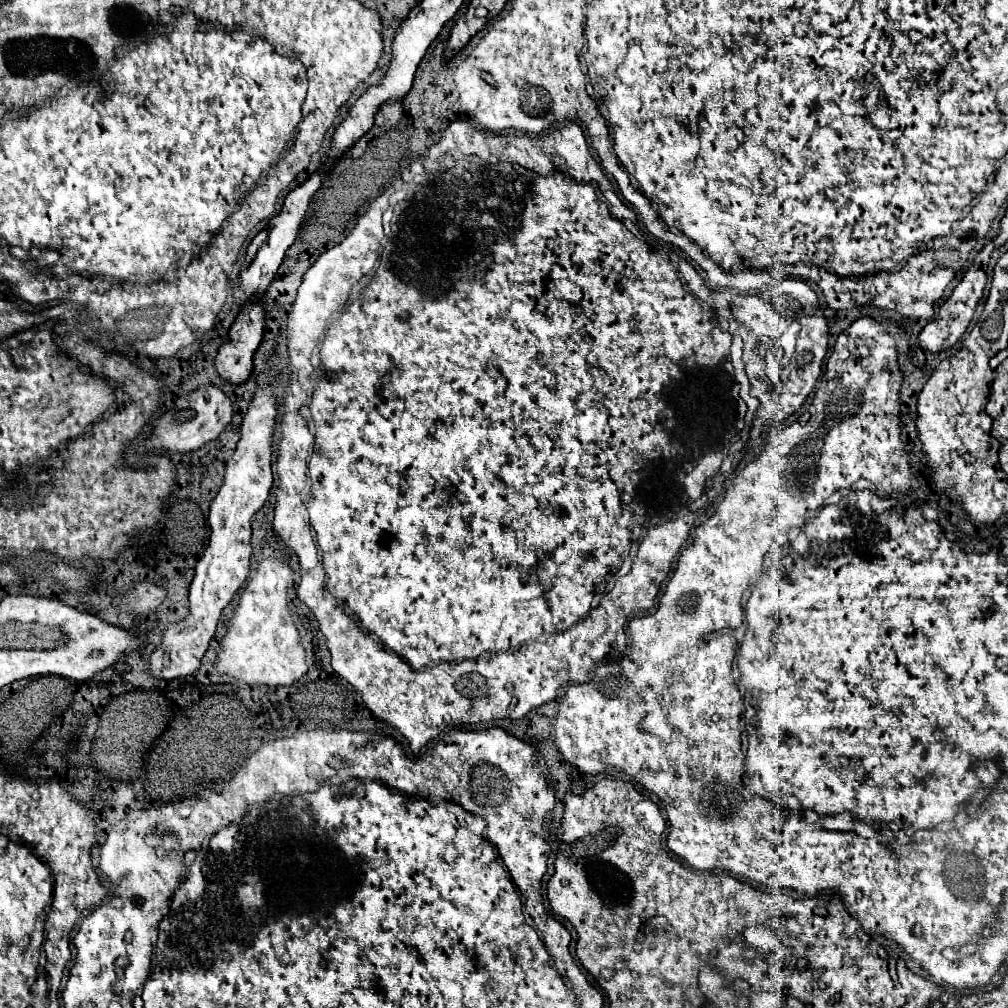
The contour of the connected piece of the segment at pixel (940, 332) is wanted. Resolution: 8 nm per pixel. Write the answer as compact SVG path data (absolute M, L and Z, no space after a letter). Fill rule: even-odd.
M975 262L975 266L969 268L963 274L961 282L955 286L953 294L939 306L939 314L935 320L931 320L919 334L917 342L919 342L919 348L923 352L945 352L949 348L953 348L957 344L957 340L963 336L963 332L967 330L971 318L973 318L973 312L975 312L975 306L979 302L979 298L983 296L983 288L985 288L985 266L987 262Z

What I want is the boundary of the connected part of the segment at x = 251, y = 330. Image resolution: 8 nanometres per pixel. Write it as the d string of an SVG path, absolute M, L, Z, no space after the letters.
M251 300L251 304L239 312L215 358L221 380L237 386L249 378L253 372L253 354L263 338L263 318L263 300Z

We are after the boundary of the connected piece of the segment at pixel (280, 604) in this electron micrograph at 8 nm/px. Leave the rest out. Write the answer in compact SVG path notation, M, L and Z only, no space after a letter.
M265 558L257 564L253 576L249 578L247 586L241 590L239 606L235 608L233 618L229 620L227 634L219 642L219 652L217 652L217 662L215 670L223 676L231 676L247 686L291 686L295 684L301 676L307 674L307 664L305 664L305 648L301 644L301 636L295 628L289 604L287 604L287 590L293 584L293 570L289 566L289 560L277 560L277 558Z

